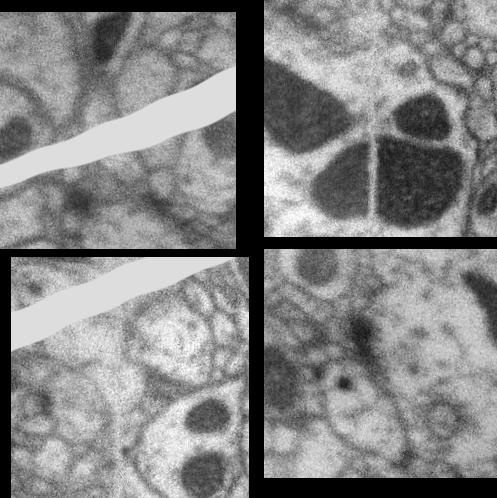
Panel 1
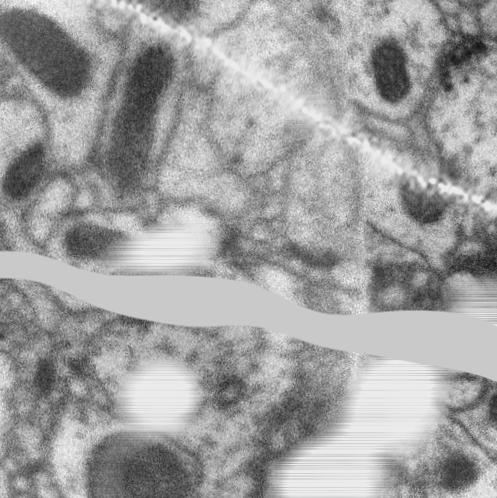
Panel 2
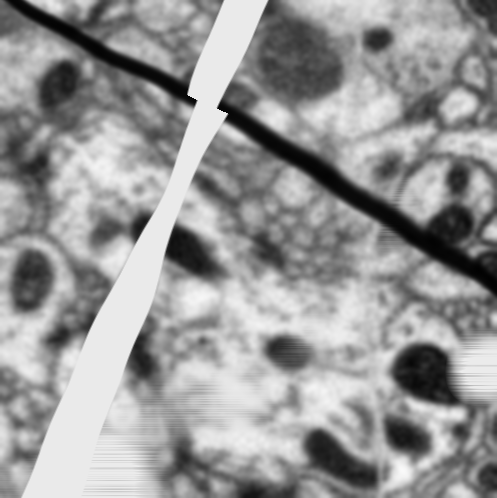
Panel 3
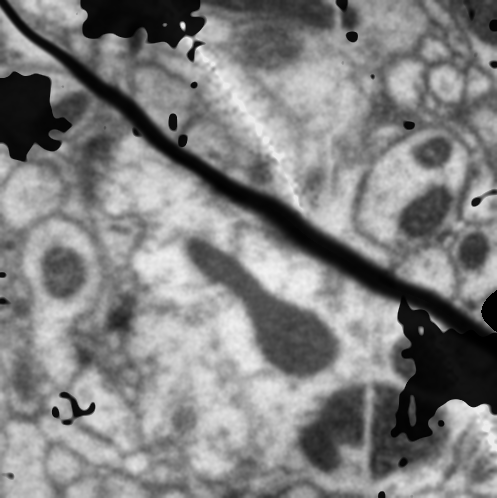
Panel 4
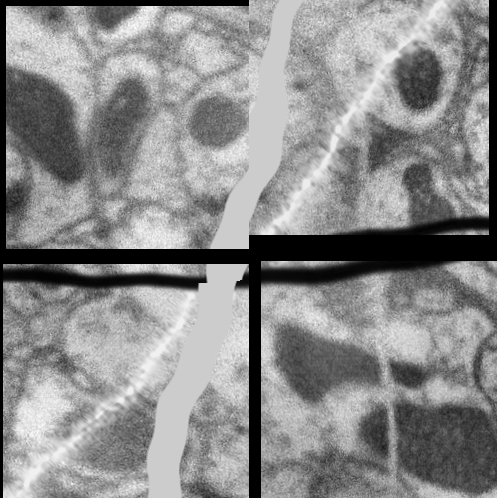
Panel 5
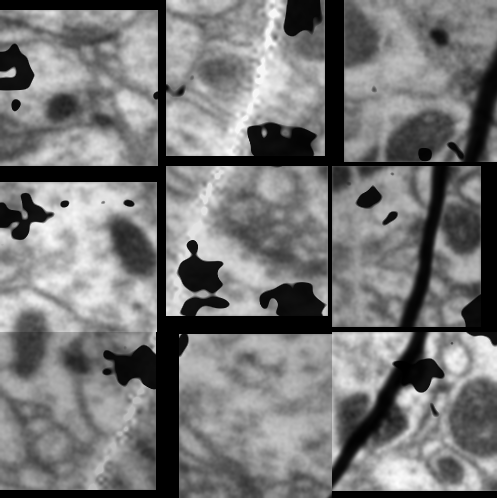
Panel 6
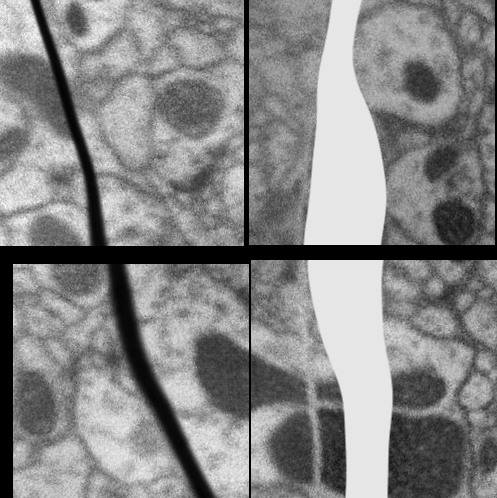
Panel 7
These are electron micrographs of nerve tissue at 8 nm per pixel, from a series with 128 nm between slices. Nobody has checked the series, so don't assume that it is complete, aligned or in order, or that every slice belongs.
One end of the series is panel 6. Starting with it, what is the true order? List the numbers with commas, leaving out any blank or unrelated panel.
6, 3, 4, 1, 7, 5, 2

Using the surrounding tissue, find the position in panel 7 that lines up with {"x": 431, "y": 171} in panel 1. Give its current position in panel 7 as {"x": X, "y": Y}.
{"x": 421, "y": 444}

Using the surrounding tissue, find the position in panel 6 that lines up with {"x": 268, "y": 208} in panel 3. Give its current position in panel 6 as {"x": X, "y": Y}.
{"x": 254, "y": 195}

